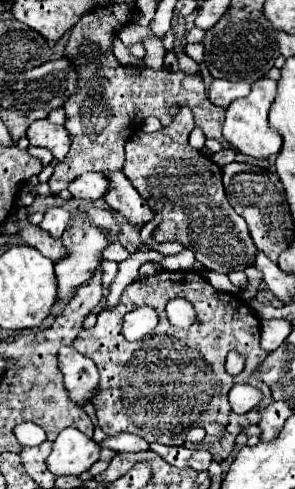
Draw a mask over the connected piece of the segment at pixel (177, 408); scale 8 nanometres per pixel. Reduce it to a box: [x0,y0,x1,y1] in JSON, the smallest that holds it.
[73,270,273,462]

